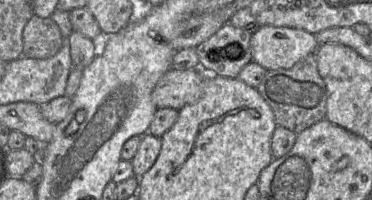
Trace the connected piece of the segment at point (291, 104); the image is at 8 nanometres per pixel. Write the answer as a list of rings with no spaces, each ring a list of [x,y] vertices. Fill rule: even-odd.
[[[315,53],[308,55],[290,69],[267,71],[257,89],[272,108],[277,125],[296,134],[326,118],[327,88],[319,74]]]

